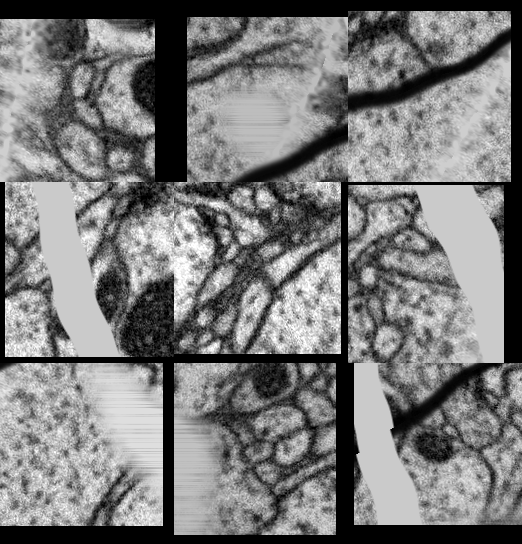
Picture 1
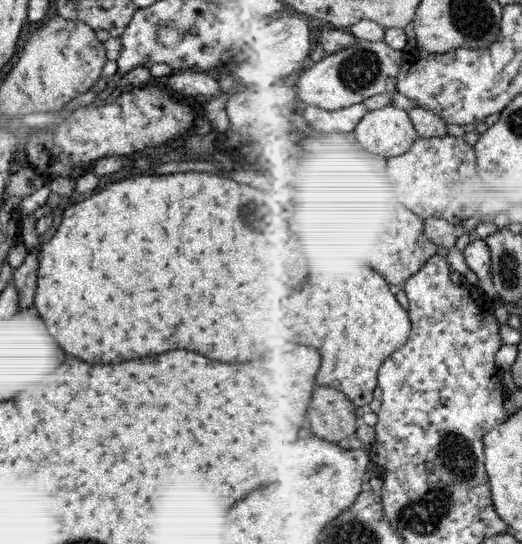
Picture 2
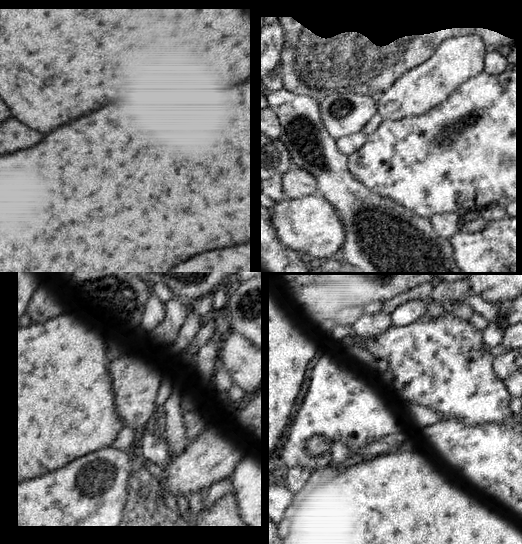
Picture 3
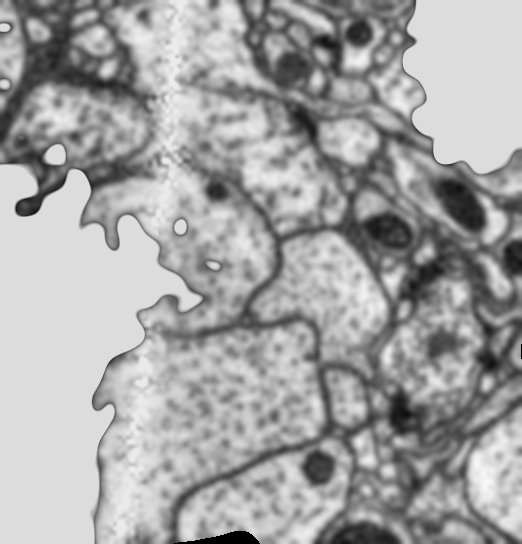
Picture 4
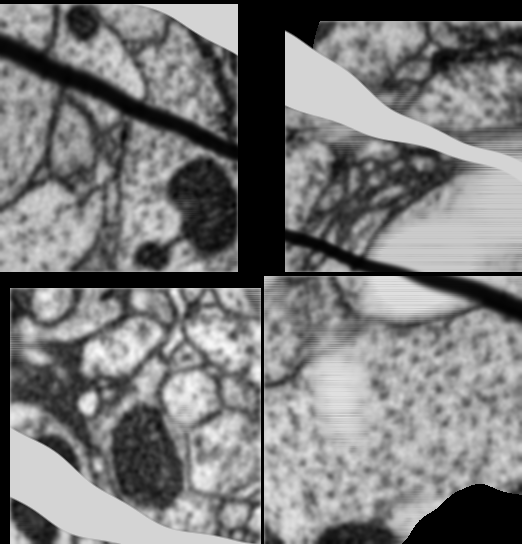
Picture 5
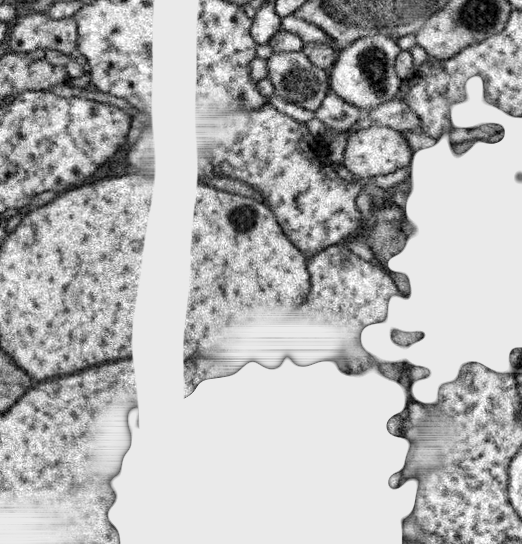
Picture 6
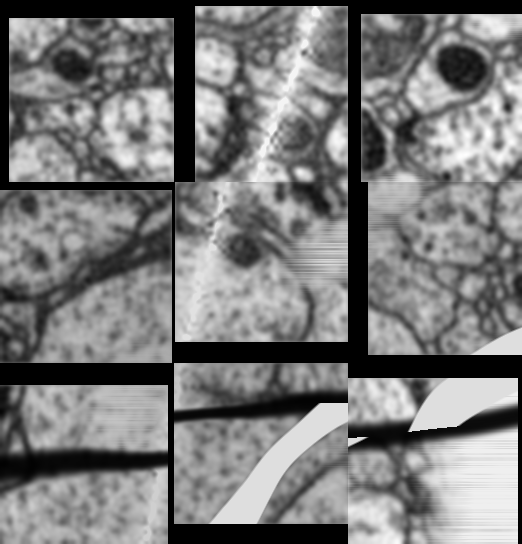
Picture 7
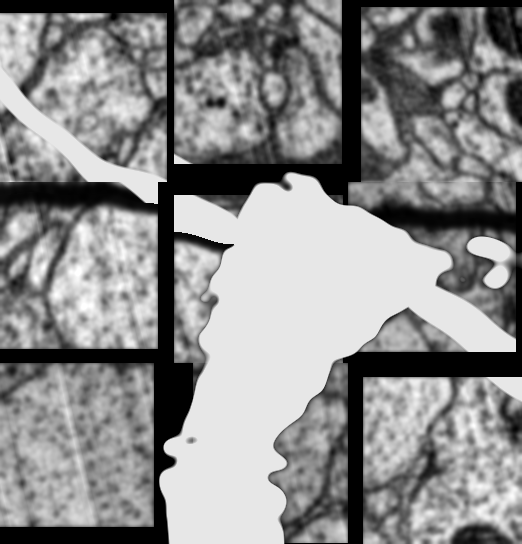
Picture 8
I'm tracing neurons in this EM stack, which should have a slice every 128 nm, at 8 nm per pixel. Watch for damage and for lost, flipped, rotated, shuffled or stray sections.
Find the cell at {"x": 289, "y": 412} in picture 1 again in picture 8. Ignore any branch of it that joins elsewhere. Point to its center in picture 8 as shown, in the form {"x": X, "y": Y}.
{"x": 150, "y": 30}

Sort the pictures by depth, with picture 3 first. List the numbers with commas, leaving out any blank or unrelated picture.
3, 4, 6, 7, 2, 5, 8, 1

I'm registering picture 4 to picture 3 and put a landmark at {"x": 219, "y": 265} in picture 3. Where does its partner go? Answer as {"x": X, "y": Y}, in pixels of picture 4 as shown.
{"x": 223, "y": 494}

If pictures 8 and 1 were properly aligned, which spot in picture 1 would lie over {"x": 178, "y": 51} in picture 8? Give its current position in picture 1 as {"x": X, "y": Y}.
{"x": 297, "y": 470}

